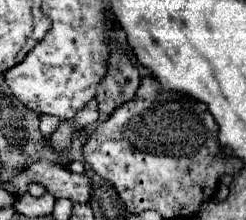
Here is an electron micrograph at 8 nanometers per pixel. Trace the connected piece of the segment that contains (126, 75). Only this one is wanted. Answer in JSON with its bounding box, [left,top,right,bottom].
[98,52,140,116]

